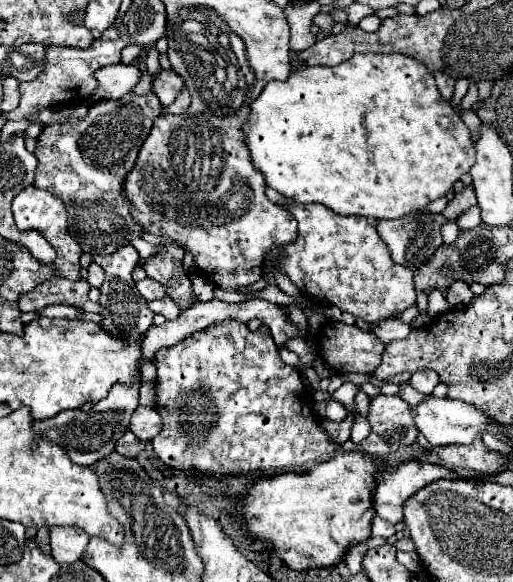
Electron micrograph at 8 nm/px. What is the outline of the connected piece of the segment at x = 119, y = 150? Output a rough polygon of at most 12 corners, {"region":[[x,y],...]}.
{"region":[[154,94],[42,128],[34,186],[66,204],[84,252],[142,234],[120,190]]}

